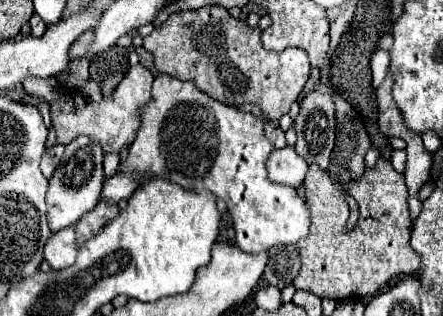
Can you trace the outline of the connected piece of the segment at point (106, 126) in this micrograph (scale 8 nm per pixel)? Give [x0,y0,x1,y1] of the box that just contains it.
[51,64,153,154]

